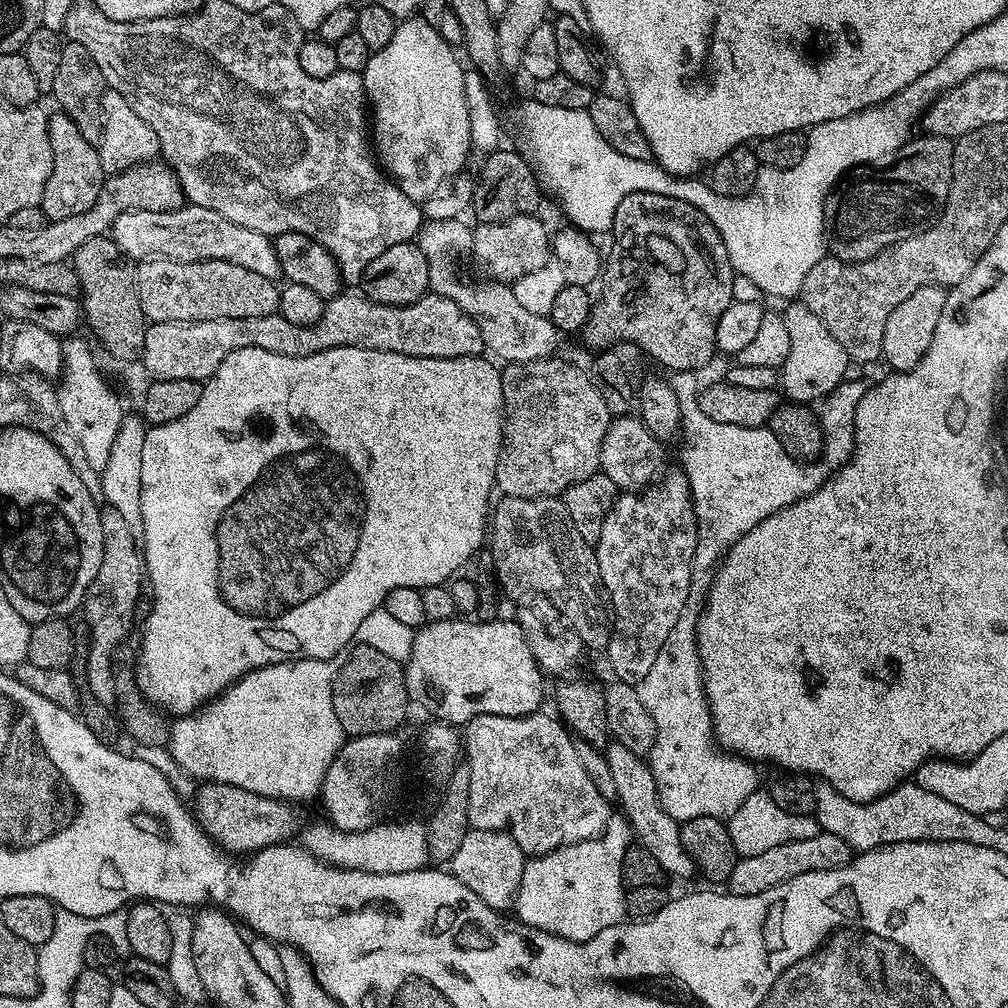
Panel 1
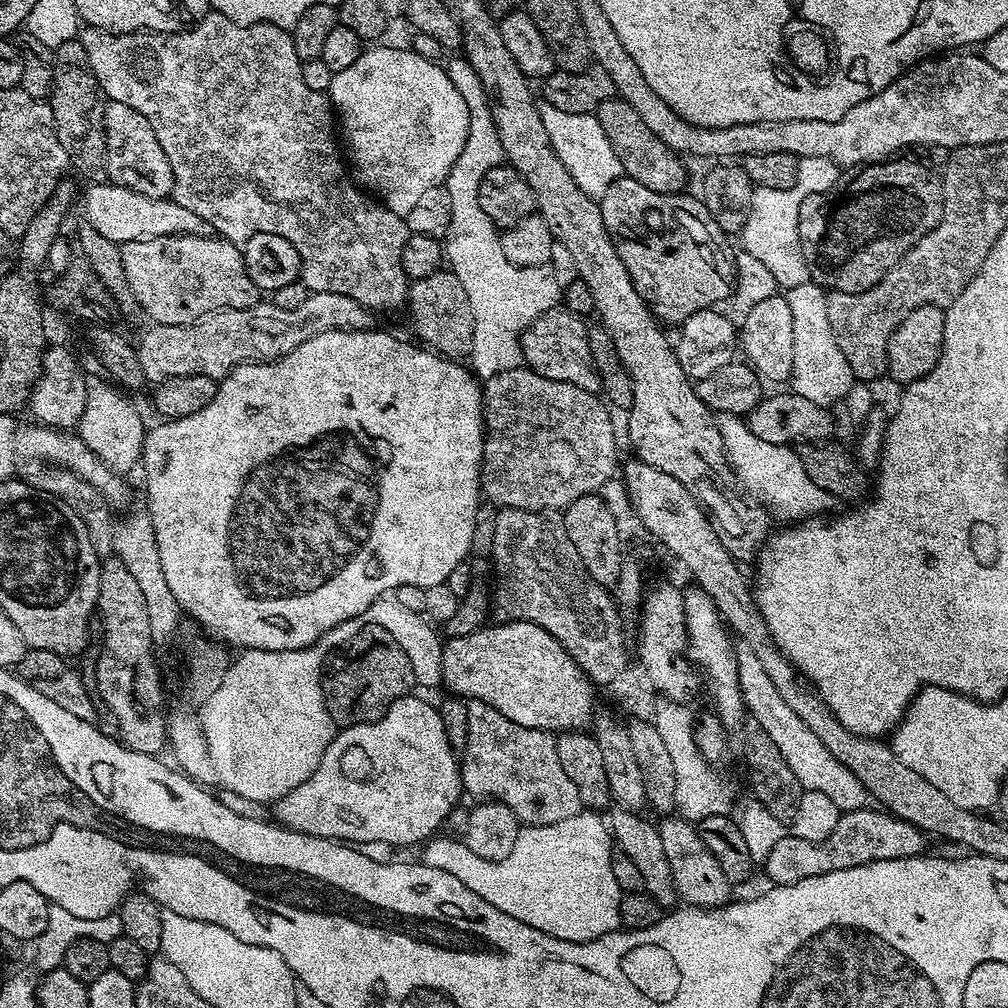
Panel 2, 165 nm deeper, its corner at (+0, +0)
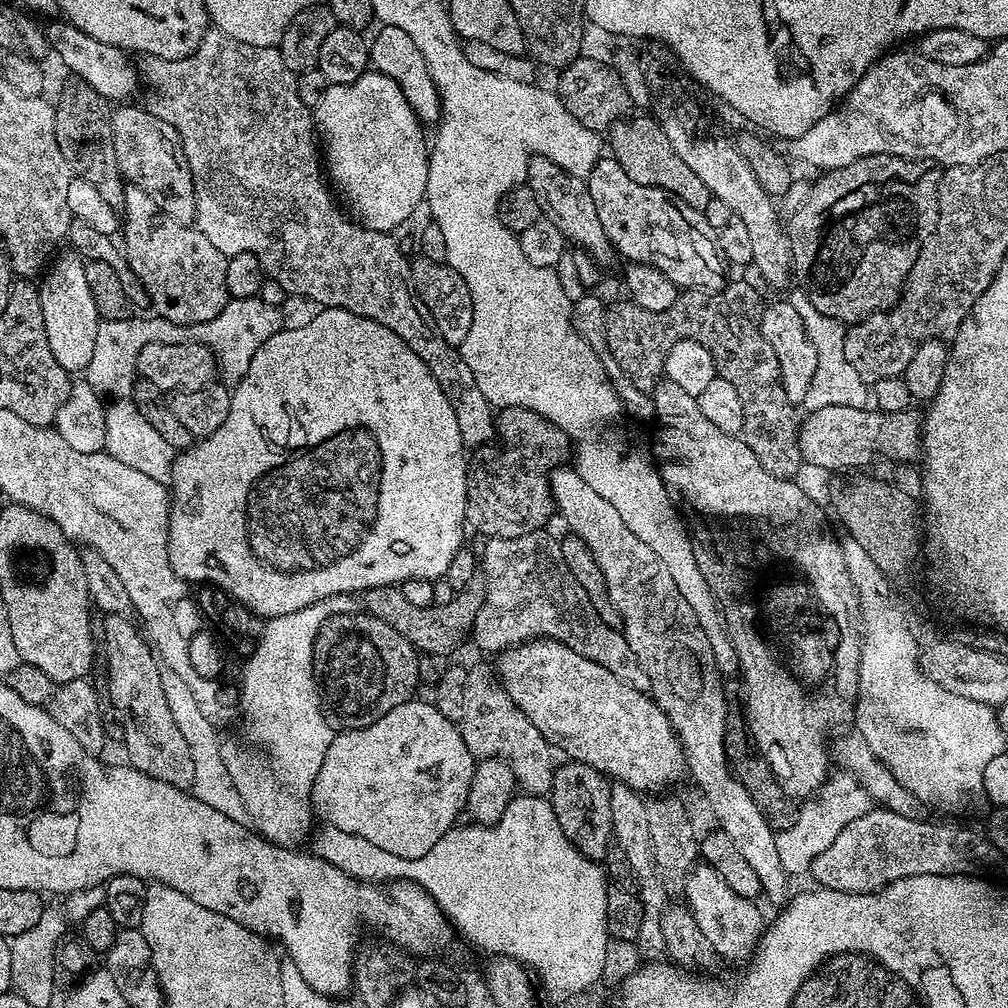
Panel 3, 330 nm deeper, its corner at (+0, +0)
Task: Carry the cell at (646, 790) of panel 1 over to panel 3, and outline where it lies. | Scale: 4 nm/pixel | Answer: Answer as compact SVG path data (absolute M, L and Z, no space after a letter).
M697 863L696 867L688 871L684 879L683 903L692 911L694 922L698 922L698 930L706 934L706 942L714 949L717 957L722 960L753 959L756 945L760 943L766 927L766 920L760 913L759 903L756 900L742 898L742 894L734 894L722 878L718 878L718 870L708 864Z

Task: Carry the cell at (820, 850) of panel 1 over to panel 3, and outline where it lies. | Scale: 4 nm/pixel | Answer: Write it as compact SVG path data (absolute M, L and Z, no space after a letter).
M876 806L871 812L862 814L862 818L850 822L850 826L845 826L831 846L814 858L810 876L822 888L866 894L918 874L975 877L992 874L988 872L994 871L1000 860L1002 853L983 831L975 832L960 824L931 824L928 818L906 818Z

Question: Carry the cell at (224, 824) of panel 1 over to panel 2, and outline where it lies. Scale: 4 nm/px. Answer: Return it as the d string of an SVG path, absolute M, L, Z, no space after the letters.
M409 694L394 701L390 710L381 720L375 720L369 724L356 724L352 728L339 729L332 737L330 746L326 746L326 754L322 754L322 758L318 762L318 770L314 770L314 774L310 778L306 778L306 782L302 782L302 786L294 786L294 790L290 790L275 802L274 816L284 827L295 832L347 842L353 846L360 846L364 842L371 841L388 842L395 846L420 843L423 845L425 842L431 841L433 836L443 829L440 827L443 826L444 819L455 810L456 803L459 802L460 796L462 797L460 765L461 761L458 759L457 753L446 738L446 730L442 726L439 707L435 703L427 704L426 701L419 700L416 694Z

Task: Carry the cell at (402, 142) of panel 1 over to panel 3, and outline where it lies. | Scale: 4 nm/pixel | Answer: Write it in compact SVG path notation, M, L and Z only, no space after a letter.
M369 70L363 72L357 80L349 84L329 84L326 94L322 94L322 102L318 102L318 106L314 110L314 127L318 133L319 143L322 145L322 160L326 165L327 175L330 177L335 191L339 193L339 195L340 192L344 195L344 200L348 203L349 209L347 208L347 211L350 213L351 219L361 224L363 228L387 232L389 234L395 233L397 231L395 228L402 227L403 224L415 214L416 207L418 207L419 204L421 207L421 205L425 203L429 154L429 149L426 147L426 140L424 144L424 132L426 132L426 128L425 125L421 124L419 118L417 118L416 108L412 101L406 98L406 94L402 94L402 90L393 80L386 78L386 74Z

